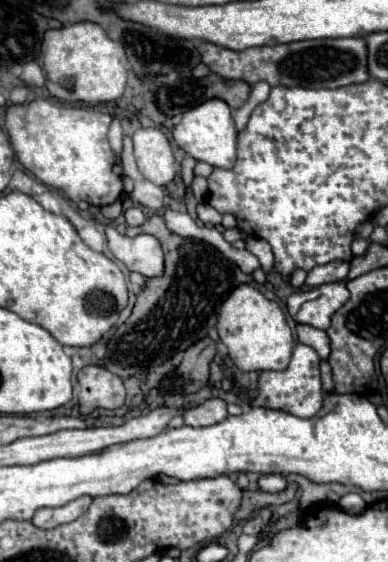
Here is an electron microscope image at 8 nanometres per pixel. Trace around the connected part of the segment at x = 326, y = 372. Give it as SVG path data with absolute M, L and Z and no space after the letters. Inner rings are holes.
M323 359L321 361L321 381L323 381L323 391L325 393L329 393L329 391L333 391L333 379L331 379L331 367L329 367L329 363Z

